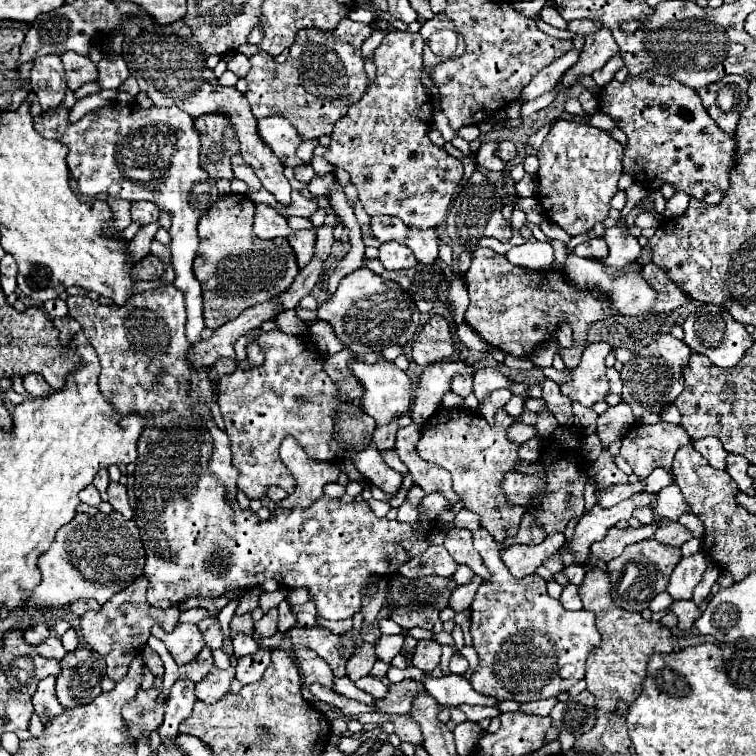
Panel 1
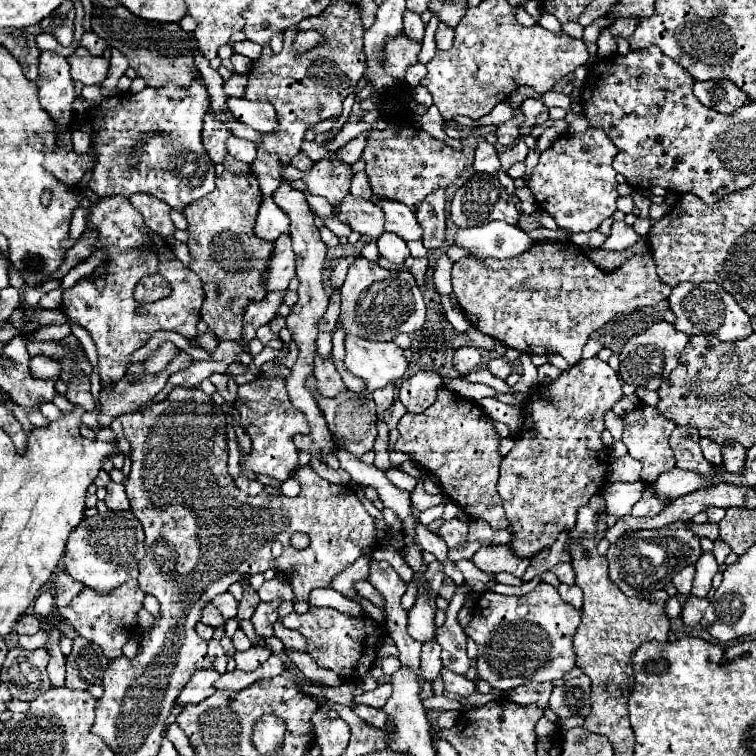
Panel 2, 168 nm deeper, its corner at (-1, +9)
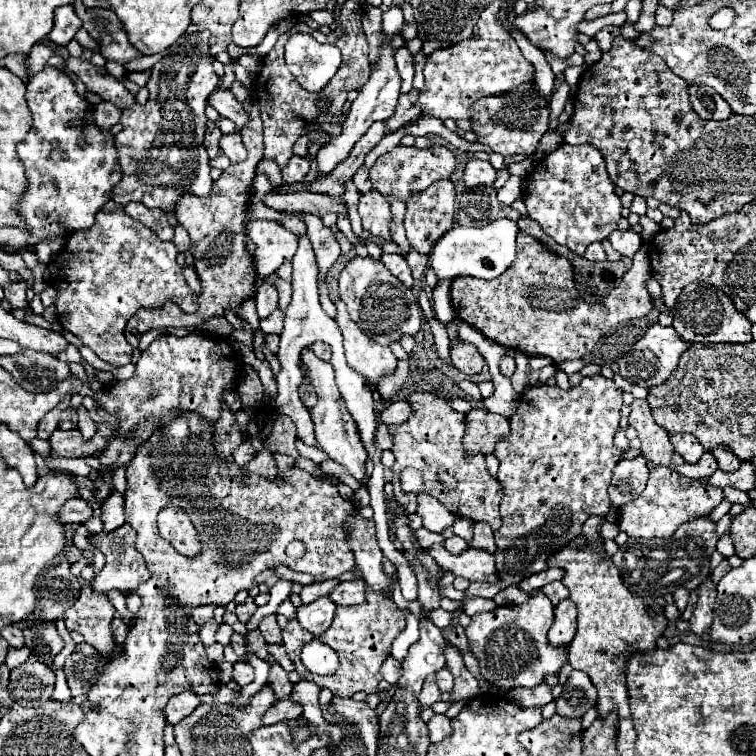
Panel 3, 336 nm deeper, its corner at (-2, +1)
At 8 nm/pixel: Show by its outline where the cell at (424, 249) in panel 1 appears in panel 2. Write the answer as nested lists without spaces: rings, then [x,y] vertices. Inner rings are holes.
[[[372,196],[370,200],[386,212],[388,232],[394,232],[404,240],[422,240],[422,226],[418,224],[414,212],[408,210],[408,206],[400,202],[380,202],[376,196]]]

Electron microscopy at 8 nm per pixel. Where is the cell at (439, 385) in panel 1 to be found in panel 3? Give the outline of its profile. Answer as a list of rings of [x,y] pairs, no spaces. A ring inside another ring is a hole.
[[[397,400],[397,402],[387,404],[387,406],[379,412],[377,420],[383,422],[383,424],[387,424],[387,426],[391,426],[391,424],[403,424],[403,422],[409,418],[409,414],[411,414],[409,402]]]

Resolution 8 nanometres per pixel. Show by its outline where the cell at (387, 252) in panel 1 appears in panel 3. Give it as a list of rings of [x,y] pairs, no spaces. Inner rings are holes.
[[[383,254],[381,256],[381,262],[387,266],[387,270],[393,274],[393,276],[397,276],[407,288],[413,288],[413,276],[411,276],[411,270],[409,270],[409,266],[407,266],[407,262],[405,262],[405,258],[403,256],[399,256],[399,254]]]

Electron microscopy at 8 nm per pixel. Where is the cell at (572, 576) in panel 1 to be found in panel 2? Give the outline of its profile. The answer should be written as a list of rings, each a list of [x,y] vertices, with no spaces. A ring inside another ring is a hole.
[[[556,564],[556,566],[552,568],[552,572],[558,576],[560,582],[564,582],[564,584],[574,584],[574,568],[572,568],[572,564]]]

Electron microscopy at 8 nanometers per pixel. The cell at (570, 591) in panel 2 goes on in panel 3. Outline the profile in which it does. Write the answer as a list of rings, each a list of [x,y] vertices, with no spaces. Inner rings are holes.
[[[567,598],[565,602],[561,602],[555,608],[555,622],[549,628],[549,644],[551,646],[569,646],[573,636],[577,630],[577,608],[573,606],[573,602]]]

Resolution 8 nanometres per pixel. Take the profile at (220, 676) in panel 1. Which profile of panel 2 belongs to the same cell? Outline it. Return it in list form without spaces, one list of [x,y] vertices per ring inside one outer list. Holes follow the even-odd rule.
[[[214,668],[198,670],[198,672],[190,678],[190,682],[184,686],[184,690],[180,692],[176,704],[182,704],[182,706],[186,706],[186,704],[198,704],[198,702],[202,702],[204,698],[212,696],[212,694],[216,692],[216,686],[214,686],[214,684],[216,684],[216,680],[218,680],[220,676],[222,676],[222,674],[220,674],[218,670],[214,670]]]

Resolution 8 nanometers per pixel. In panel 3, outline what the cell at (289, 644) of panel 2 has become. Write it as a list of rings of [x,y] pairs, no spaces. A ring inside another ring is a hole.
[[[275,614],[265,616],[265,618],[259,622],[259,632],[263,634],[263,638],[265,638],[267,644],[281,644],[281,628],[279,628],[279,624],[275,622]]]

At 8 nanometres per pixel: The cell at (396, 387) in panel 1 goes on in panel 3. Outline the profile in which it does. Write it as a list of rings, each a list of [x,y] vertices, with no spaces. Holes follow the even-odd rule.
[[[335,302],[337,316],[335,322],[343,334],[343,346],[345,346],[345,358],[347,364],[365,376],[367,382],[377,382],[383,374],[393,374],[397,366],[397,358],[387,346],[379,346],[373,342],[365,332],[357,328],[357,324],[349,318],[345,302]]]

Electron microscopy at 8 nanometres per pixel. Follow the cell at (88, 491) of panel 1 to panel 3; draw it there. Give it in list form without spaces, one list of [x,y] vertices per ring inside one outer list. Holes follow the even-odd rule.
[[[81,498],[67,500],[61,506],[61,512],[59,512],[59,520],[65,522],[65,524],[79,524],[83,520],[89,520],[91,516],[93,516],[91,506],[85,500],[81,500]]]

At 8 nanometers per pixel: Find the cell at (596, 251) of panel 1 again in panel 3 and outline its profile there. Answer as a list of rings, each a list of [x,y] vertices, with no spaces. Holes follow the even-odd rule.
[[[591,244],[585,252],[585,258],[591,260],[591,262],[601,262],[601,260],[607,260],[607,254],[605,254],[601,244]]]

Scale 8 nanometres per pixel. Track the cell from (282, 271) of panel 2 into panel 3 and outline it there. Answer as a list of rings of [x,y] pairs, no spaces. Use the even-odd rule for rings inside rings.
[[[263,282],[257,290],[257,314],[259,318],[267,318],[275,308],[277,308],[277,290],[273,286],[269,286],[267,282]]]

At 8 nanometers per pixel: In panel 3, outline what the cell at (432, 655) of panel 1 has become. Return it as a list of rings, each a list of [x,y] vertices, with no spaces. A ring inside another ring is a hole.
[[[431,674],[431,676],[425,680],[425,684],[423,684],[423,690],[421,690],[421,694],[419,694],[419,704],[421,704],[423,708],[429,708],[429,706],[435,704],[437,700],[441,700],[441,690],[439,690],[437,684],[435,684],[435,674]]]

